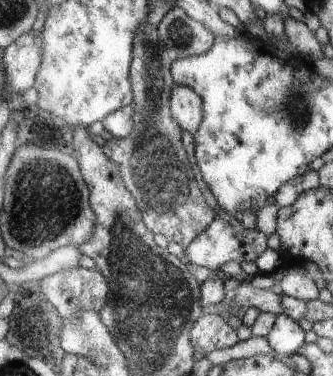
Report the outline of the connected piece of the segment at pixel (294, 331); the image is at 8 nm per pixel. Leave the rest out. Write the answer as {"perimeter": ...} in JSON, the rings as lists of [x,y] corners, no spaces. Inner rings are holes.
{"perimeter":[[[286,313],[277,315],[272,332],[266,337],[274,354],[278,356],[294,356],[300,350],[300,346],[306,344],[306,332]]]}

